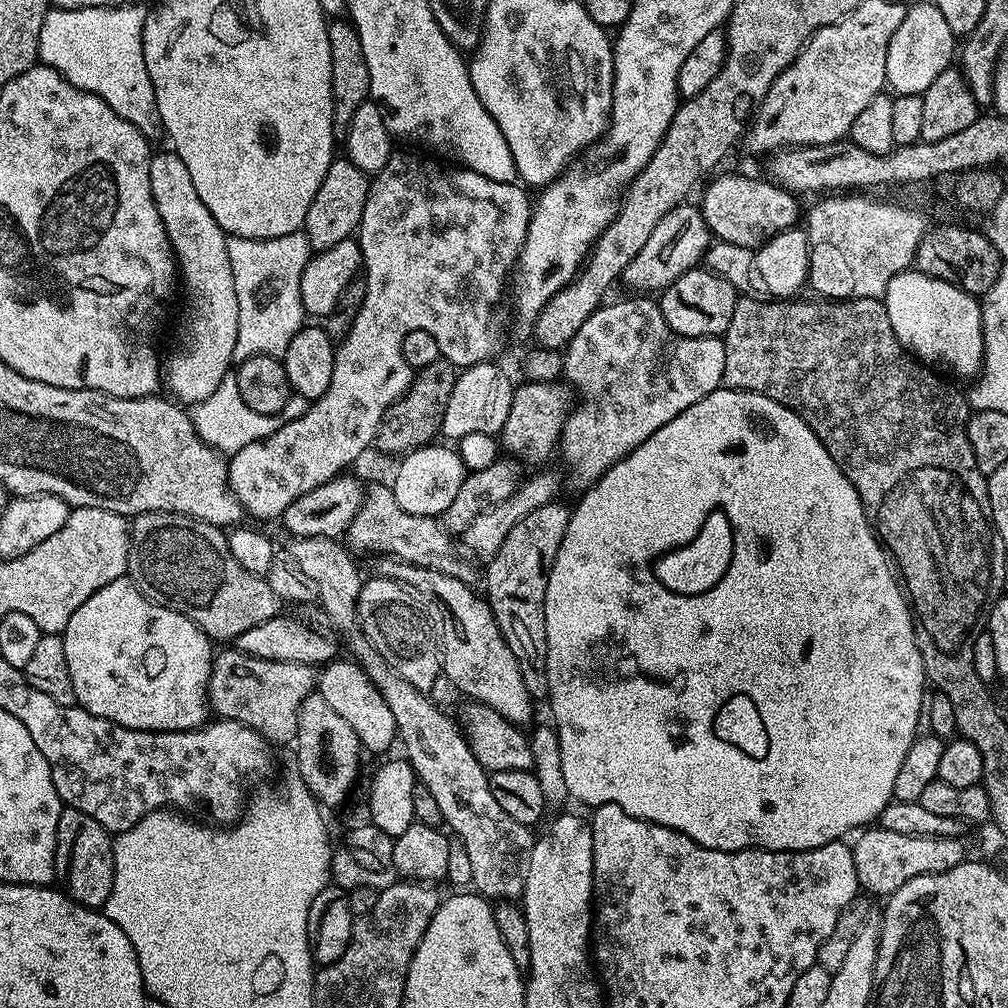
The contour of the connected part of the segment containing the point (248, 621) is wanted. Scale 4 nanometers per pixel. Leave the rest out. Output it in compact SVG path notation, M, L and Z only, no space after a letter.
M143 512L140 516L131 517L127 575L130 577L132 583L136 585L137 590L140 591L147 600L155 600L158 604L166 604L170 610L174 610L178 614L190 618L208 635L209 640L213 642L219 642L219 640L235 642L246 630L252 629L254 626L262 626L262 622L281 615L282 612L282 601L276 597L274 590L270 590L267 579L262 576L250 574L250 570L246 570L242 567L239 562L234 559L234 554L230 554L228 537L223 527L215 524L207 524L204 520L195 520L193 516L183 516L180 512Z

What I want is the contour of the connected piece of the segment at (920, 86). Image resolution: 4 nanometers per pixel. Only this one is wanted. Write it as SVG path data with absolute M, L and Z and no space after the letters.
M930 2L916 4L909 7L904 13L902 24L890 38L890 46L886 50L886 84L889 89L893 88L896 96L902 94L921 95L928 89L930 82L938 78L953 63L958 52L958 38L950 30L950 25L946 23L946 18L942 18L942 10Z

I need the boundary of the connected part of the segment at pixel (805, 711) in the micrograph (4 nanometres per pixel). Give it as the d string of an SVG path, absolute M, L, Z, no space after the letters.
M721 386L721 387L719 387L719 388L717 388L717 389L716 389L716 391L715 391L715 392L711 392L711 393L710 393L710 394L706 394L706 398L702 398L702 399L701 399L701 400L699 400L699 401L698 401L698 402L694 402L694 406L690 406L690 407L689 407L689 408L687 408L687 409L686 409L686 410L682 410L682 414L678 414L678 418L674 418L674 419L673 419L673 420L671 420L671 421L670 421L670 422L666 422L666 426L662 426L662 427L661 427L661 428L660 428L660 429L658 429L658 431L657 431L657 432L655 432L655 433L654 433L654 434L650 434L650 438L646 438L646 442L642 442L642 443L641 443L641 444L639 444L639 446L638 446L638 447L636 447L636 449L634 449L634 451L632 451L632 453L630 453L630 454L629 454L629 455L628 455L628 456L624 456L624 457L622 457L622 459L620 459L620 461L619 461L619 462L617 462L617 463L616 463L616 465L614 465L614 466L613 466L613 467L612 467L612 468L608 468L608 469L607 469L607 470L606 470L606 474L602 474L602 478L601 478L601 479L600 479L600 480L597 480L597 481L596 481L596 483L595 483L595 484L593 484L593 485L592 485L592 487L591 487L591 488L589 488L589 489L587 489L587 491L585 491L585 492L584 492L584 493L583 493L583 495L581 495L581 496L584 496L584 497L582 497L582 498L581 498L581 500L580 500L580 501L578 501L578 502L577 502L577 504L576 504L576 508L575 508L575 504L574 504L574 507L573 507L573 508L572 508L572 509L571 509L571 512L570 512L570 515L569 515L569 517L568 517L568 525L567 525L567 526L566 526L566 534L565 534L565 535L564 535L564 537L563 537L563 538L562 538L562 546L558 546L558 554L557 554L557 555L556 555L556 557L555 557L555 558L554 558L554 562L553 562L553 563L552 563L552 568L551 568L551 570L549 570L549 571L548 571L548 585L547 585L547 586L546 586L546 602L545 602L545 603L544 603L544 621L545 621L545 622L546 622L546 670L547 670L547 671L548 671L548 695L547 695L547 699L548 699L548 700L549 700L549 701L551 701L551 700L552 700L552 716L553 716L553 718L554 718L554 719L556 719L556 728L557 728L557 730L558 730L558 731L560 731L560 776L561 776L561 778L562 778L562 779L564 779L564 788L565 788L565 790L566 790L566 791L568 791L568 792L569 792L569 794L570 794L570 795L572 795L572 796L573 796L573 798L574 798L574 799L576 799L576 800L581 800L581 802L582 802L582 803L584 803L584 804L592 804L592 805L591 805L591 806L599 806L599 805L601 805L601 804L617 804L617 805L618 805L618 806L622 806L622 810L626 810L626 814L630 814L630 815L631 815L631 816L633 816L633 817L634 817L634 818L642 818L642 819L643 819L643 820L653 820L653 821L654 821L654 822L655 822L655 823L656 823L656 824L661 824L661 825L662 825L662 826L666 826L666 827L667 827L667 828L673 828L673 829L674 829L674 830L678 830L678 831L679 831L679 832L681 832L681 833L682 833L682 834L686 834L686 835L687 835L687 836L688 836L688 837L690 837L690 838L691 838L691 840L693 840L693 841L694 841L694 842L698 842L698 843L699 843L699 844L701 844L701 845L702 845L702 846L706 846L706 847L707 847L707 848L713 848L713 849L714 849L714 850L722 850L722 851L723 851L723 852L740 852L740 851L741 851L741 850L742 850L742 849L744 849L744 848L762 848L762 849L764 849L764 851L765 851L765 852L805 852L805 851L806 851L806 850L810 850L810 849L811 849L811 848L821 848L821 847L822 847L822 845L823 845L823 844L829 844L829 842L831 842L831 840L838 840L838 839L841 839L841 838L844 838L844 837L847 837L847 835L846 835L846 834L847 834L847 832L852 832L852 831L853 831L853 832L852 832L852 833L855 833L855 832L856 832L856 831L857 831L857 830L860 830L860 829L863 829L863 828L864 828L864 827L865 827L865 826L868 826L868 825L871 825L871 824L872 824L872 823L873 823L873 822L876 822L876 821L879 821L879 819L880 819L880 815L881 815L881 814L882 814L882 810L883 810L883 809L884 809L884 808L885 808L885 806L887 806L887 805L888 805L888 804L890 804L890 803L892 803L892 801L893 801L893 799L894 799L894 797L893 797L893 795L892 795L892 791L893 791L893 790L894 790L894 781L895 781L895 780L897 780L897 778L898 778L898 770L899 770L899 769L900 769L900 768L901 768L901 767L902 767L902 762L903 762L903 761L904 761L904 760L905 760L905 758L906 758L906 750L910 750L910 746L911 746L911 745L912 745L912 743L914 743L914 741L916 741L916 738L917 738L917 735L916 735L916 727L917 727L917 726L918 726L918 714L919 714L919 713L920 713L920 711L921 711L921 710L922 710L922 706L923 706L923 705L924 705L924 703L925 703L925 702L926 702L926 691L925 691L925 692L924 692L924 688L925 688L925 689L926 689L926 677L925 677L925 675L924 675L924 663L923 663L923 662L922 662L922 654L921 654L921 653L920 653L920 647L919 647L919 646L918 646L918 642L917 642L917 641L916 641L916 631L915 631L915 630L914 630L914 626L913 626L913 625L912 625L912 617L913 617L913 615L912 615L912 610L911 610L911 608L909 608L909 607L908 607L908 601L907 601L907 599L906 599L906 597L905 597L905 595L904 595L904 593L903 593L903 591L902 591L902 584L901 584L901 581L900 581L900 580L899 580L899 579L898 579L898 576L897 576L897 573L896 573L896 572L895 572L895 571L894 571L894 568L893 568L893 565L892 565L892 564L891 564L891 563L890 563L890 556L889 556L889 553L888 553L888 552L887 552L887 551L885 551L885 549L884 549L884 548L883 548L883 547L882 547L882 545L881 545L881 543L880 543L880 541L879 541L879 539L878 539L878 537L877 537L877 535L876 535L876 533L875 533L875 532L873 532L873 531L872 531L872 524L871 524L871 522L869 522L869 520L868 520L868 516L867 516L867 515L866 515L866 514L865 514L865 513L864 513L864 507L863 507L863 506L862 506L862 502L861 502L861 501L860 501L860 499L859 499L859 498L858 498L858 490L854 490L854 486L853 486L853 485L852 485L852 483L850 483L850 482L849 482L849 481L848 481L848 479L847 479L847 478L846 478L846 474L842 474L842 470L841 470L841 469L840 469L840 467L838 467L838 466L837 466L837 465L836 465L836 463L835 463L835 462L834 462L834 458L830 458L830 454L829 454L829 453L828 453L828 451L827 451L827 450L826 450L826 446L822 446L822 442L821 442L821 441L820 441L820 439L819 439L819 438L817 438L817 437L816 437L816 435L815 435L815 434L814 434L814 430L810 430L810 426L809 426L809 425L808 425L808 424L807 424L807 423L806 423L806 421L805 421L805 420L804 420L804 419L802 419L802 418L801 418L801 417L800 417L800 416L799 416L799 415L798 415L798 414L794 414L794 413L793 413L793 412L791 412L791 410L790 410L790 409L789 409L789 408L787 408L787 407L786 407L786 406L782 406L782 405L781 405L781 404L779 404L779 403L778 403L778 402L774 402L774 401L773 401L773 400L771 400L771 399L770 399L770 398L766 398L766 397L765 397L765 396L763 396L763 395L762 395L762 394L754 394L754 393L753 393L753 392L740 392L740 391L739 391L739 390L737 390L737 388L730 388L730 387L727 387L727 386Z

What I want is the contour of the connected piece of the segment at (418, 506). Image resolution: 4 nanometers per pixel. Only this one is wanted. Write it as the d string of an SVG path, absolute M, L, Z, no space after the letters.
M440 443L425 444L424 447L407 453L397 463L401 464L396 468L396 477L390 480L390 487L394 498L398 498L398 506L402 506L402 510L410 514L443 517L446 506L454 502L462 486L466 475L462 458L456 452L455 447Z

